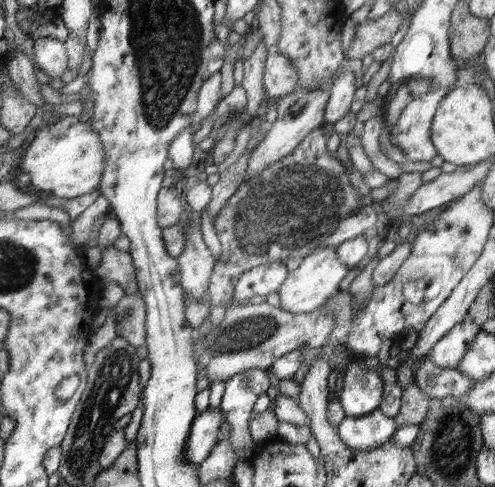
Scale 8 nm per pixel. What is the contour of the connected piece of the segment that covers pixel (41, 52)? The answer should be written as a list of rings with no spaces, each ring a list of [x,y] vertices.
[[[50,36],[34,40],[36,66],[46,75],[61,77],[69,69],[65,43]]]

